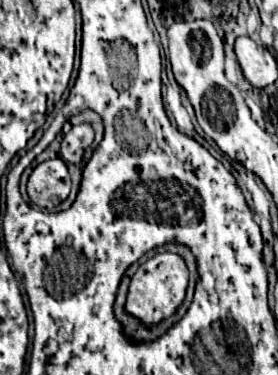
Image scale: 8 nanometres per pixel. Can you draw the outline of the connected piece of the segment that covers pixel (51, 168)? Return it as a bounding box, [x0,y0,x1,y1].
[26,157,70,209]

